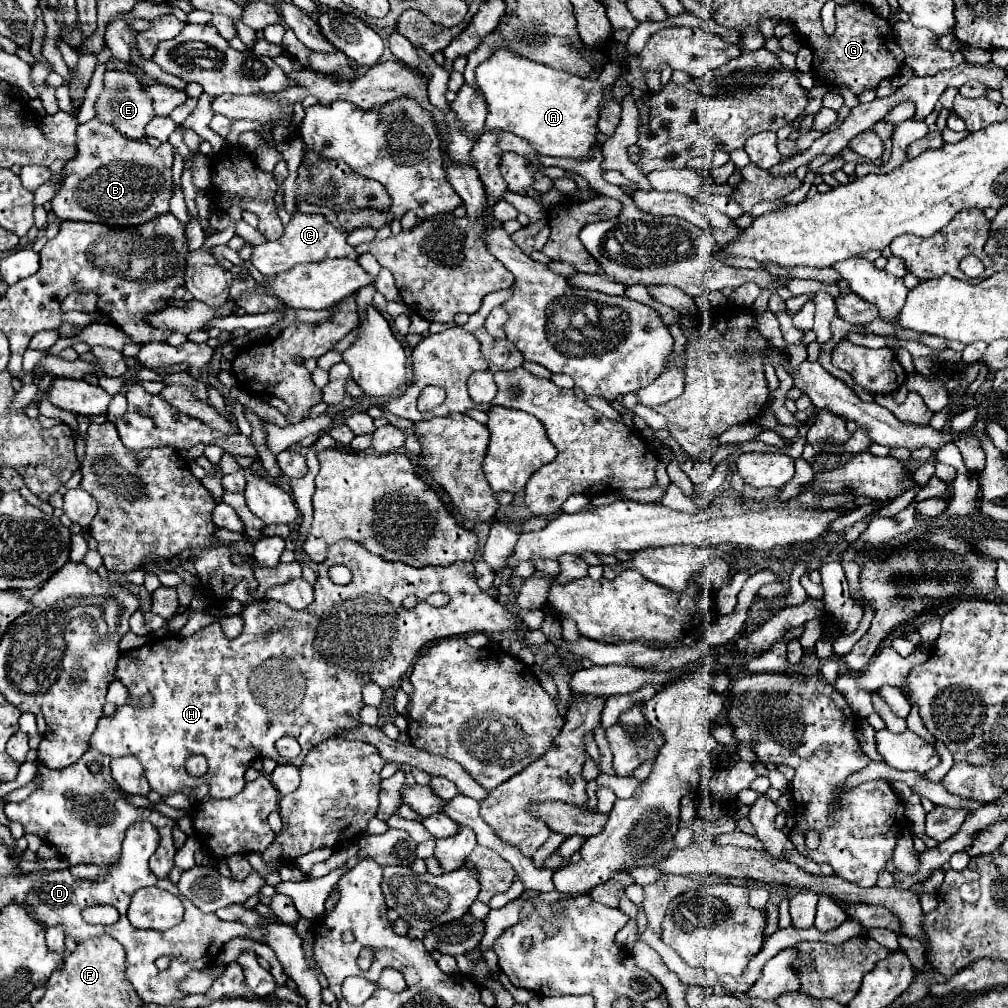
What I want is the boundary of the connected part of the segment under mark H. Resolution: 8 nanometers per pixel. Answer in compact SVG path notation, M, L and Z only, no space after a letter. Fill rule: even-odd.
M340 540L338 544L330 546L328 550L328 560L324 560L320 564L320 572L318 572L318 578L316 578L316 584L314 584L314 590L316 590L316 598L314 602L306 608L306 610L292 610L288 604L282 604L282 602L276 602L276 600L260 600L260 602L248 602L244 604L244 610L242 610L242 620L244 620L244 630L234 638L234 640L228 640L222 626L220 624L210 624L210 626L204 626L200 628L196 634L192 636L186 636L186 638L180 638L180 636L164 636L156 642L150 644L144 644L142 648L136 648L136 650L130 650L130 652L124 652L118 660L118 666L116 666L116 678L122 680L122 684L128 688L132 700L138 700L138 698L144 698L144 696L152 696L152 704L150 706L144 706L142 710L132 710L132 704L124 704L124 706L118 706L118 710L114 712L114 716L104 716L102 720L98 720L98 728L94 732L94 736L90 738L90 746L94 746L96 750L100 750L104 756L108 758L122 758L122 756L136 756L140 760L140 764L144 766L144 772L146 772L146 778L148 778L148 784L152 790L156 790L162 798L166 796L172 796L176 792L182 792L186 788L198 788L200 784L210 784L210 796L212 798L232 798L236 796L242 786L244 786L244 772L246 772L246 764L250 764L256 756L268 756L272 760L276 760L278 764L288 764L292 762L294 766L300 766L302 764L302 758L322 740L328 740L328 738L334 738L336 734L340 732L346 732L346 730L352 730L352 728L358 728L360 726L360 720L358 720L358 714L360 710L364 708L364 700L362 700L362 688L368 684L368 682L374 682L378 684L380 688L388 690L388 688L398 688L398 682L410 672L412 668L412 662L414 658L418 656L420 648L436 638L448 638L448 636L460 636L460 634L470 634L470 632L504 632L504 630L516 630L516 628L522 628L524 624L518 622L518 616L514 616L512 612L506 610L506 606L502 606L498 600L494 600L488 592L484 592L482 588L478 588L476 584L476 578L474 578L474 566L472 562L454 562L446 568L434 568L434 566L428 566L428 568L412 568L412 566L406 566L404 562L386 562L384 558L368 552L362 544L358 542L350 542L350 540ZM332 564L344 564L350 568L352 572L352 582L346 584L346 586L336 586L330 578L328 578L328 568ZM434 592L444 592L450 596L450 602L442 608L436 608L436 606L430 606L426 602L426 598ZM406 596L416 596L418 598L418 604L414 608L404 608L402 602ZM282 736L292 736L298 740L298 744L302 746L302 754L294 760L288 760L288 758L282 758L278 752L276 752L276 740L280 740ZM192 754L202 754L206 756L208 760L208 772L200 778L196 776L190 776L188 770L186 770L186 760L192 756Z

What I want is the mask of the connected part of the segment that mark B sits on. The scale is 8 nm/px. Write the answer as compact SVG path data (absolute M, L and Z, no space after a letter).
M92 118L86 124L78 126L76 146L78 154L64 166L66 178L62 180L60 190L52 198L52 212L60 220L102 222L106 226L136 226L154 218L156 214L168 212L168 200L172 196L172 160L174 160L174 148L168 142L158 148L138 144L130 138L124 138L110 124Z

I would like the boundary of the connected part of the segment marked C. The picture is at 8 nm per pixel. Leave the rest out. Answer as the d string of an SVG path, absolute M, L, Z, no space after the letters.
M294 212L292 220L284 226L284 234L278 240L266 240L264 244L254 246L250 262L266 276L274 278L276 274L288 272L292 266L302 264L302 262L320 262L326 258L358 258L358 252L354 246L346 242L346 230L340 226L334 226L328 222L324 214L304 214L304 212Z

